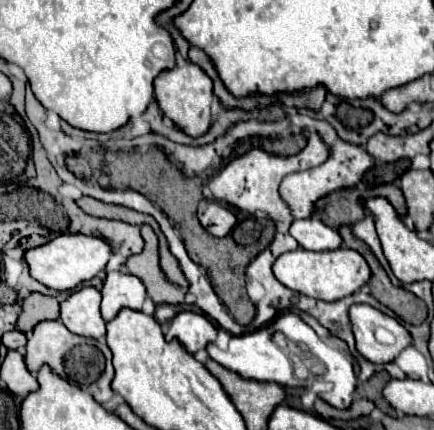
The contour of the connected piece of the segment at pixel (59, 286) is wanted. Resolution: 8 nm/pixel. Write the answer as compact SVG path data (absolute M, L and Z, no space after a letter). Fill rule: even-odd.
M63 233L37 249L29 249L25 253L25 259L29 263L31 277L35 277L39 283L43 283L55 291L71 291L79 283L97 277L105 269L111 255L113 255L111 245L99 237L89 237L89 235L81 235L81 233L75 233L75 235Z

